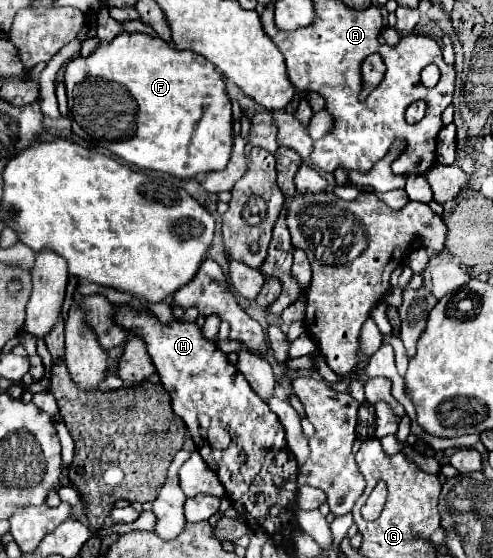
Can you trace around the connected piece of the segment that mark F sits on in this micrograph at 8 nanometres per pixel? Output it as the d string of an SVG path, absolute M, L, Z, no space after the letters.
M120 33L112 41L100 41L86 59L70 59L64 71L64 85L72 131L80 139L112 151L130 165L164 171L180 179L222 171L228 165L232 153L232 103L224 91L224 77L200 55L178 51L160 37Z

